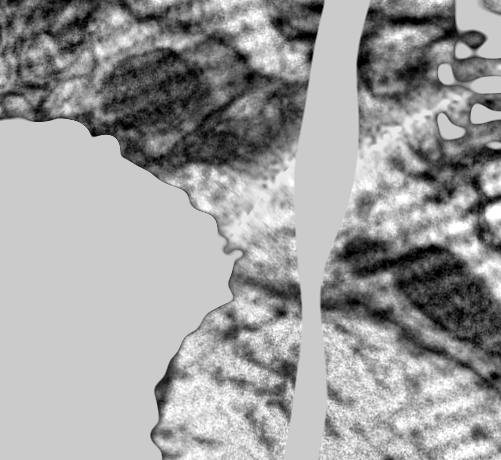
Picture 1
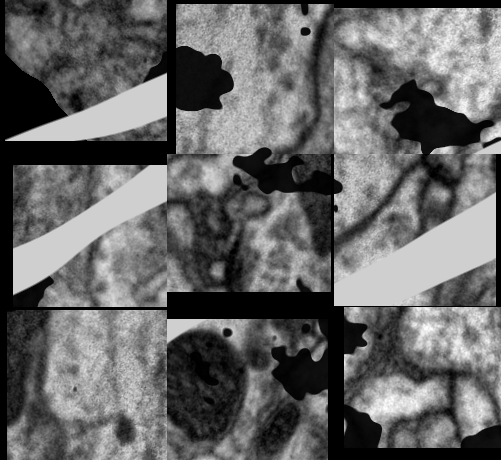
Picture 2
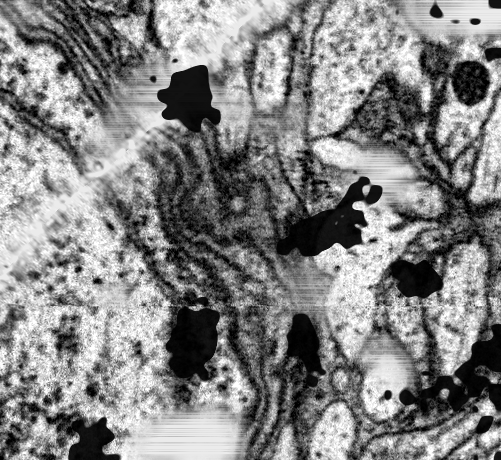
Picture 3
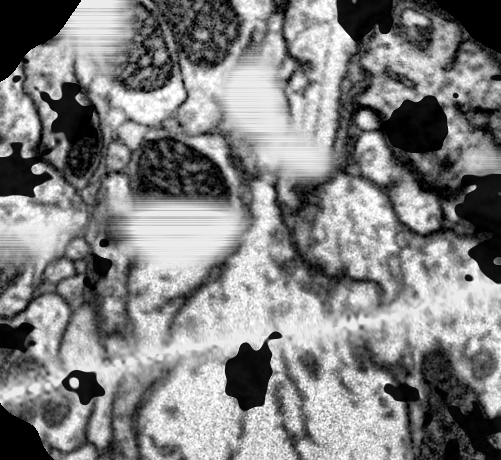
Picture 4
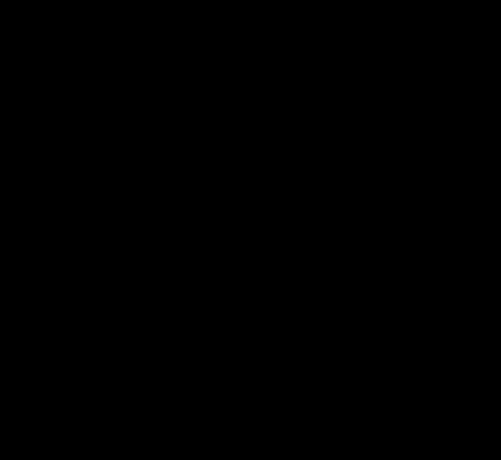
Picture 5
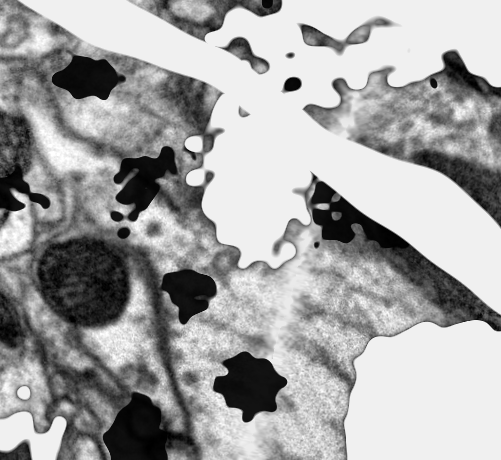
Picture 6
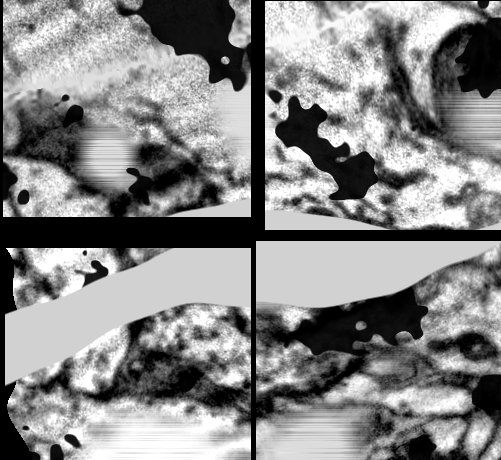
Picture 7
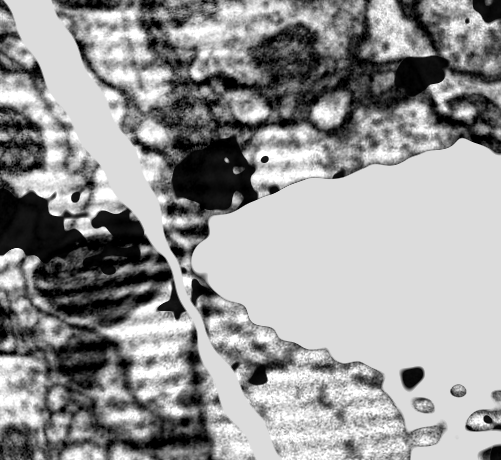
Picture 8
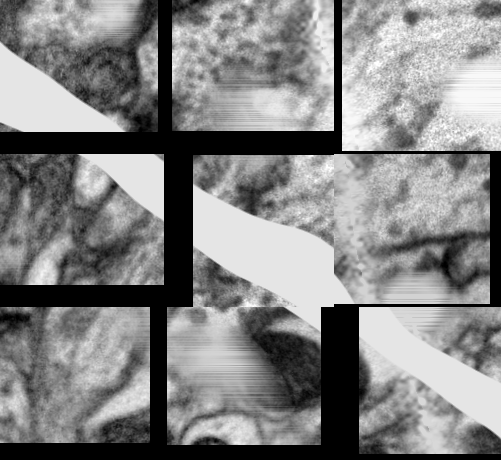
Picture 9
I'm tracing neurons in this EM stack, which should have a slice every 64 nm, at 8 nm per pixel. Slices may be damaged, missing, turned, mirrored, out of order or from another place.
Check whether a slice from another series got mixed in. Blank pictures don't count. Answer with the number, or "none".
3

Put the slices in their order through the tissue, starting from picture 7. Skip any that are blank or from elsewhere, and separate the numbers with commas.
7, 9, 6, 2, 4, 8, 1

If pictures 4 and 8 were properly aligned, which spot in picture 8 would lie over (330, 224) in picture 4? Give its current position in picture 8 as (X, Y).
(261, 184)

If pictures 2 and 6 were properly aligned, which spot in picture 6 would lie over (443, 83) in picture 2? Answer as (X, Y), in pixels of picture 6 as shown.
(221, 277)

